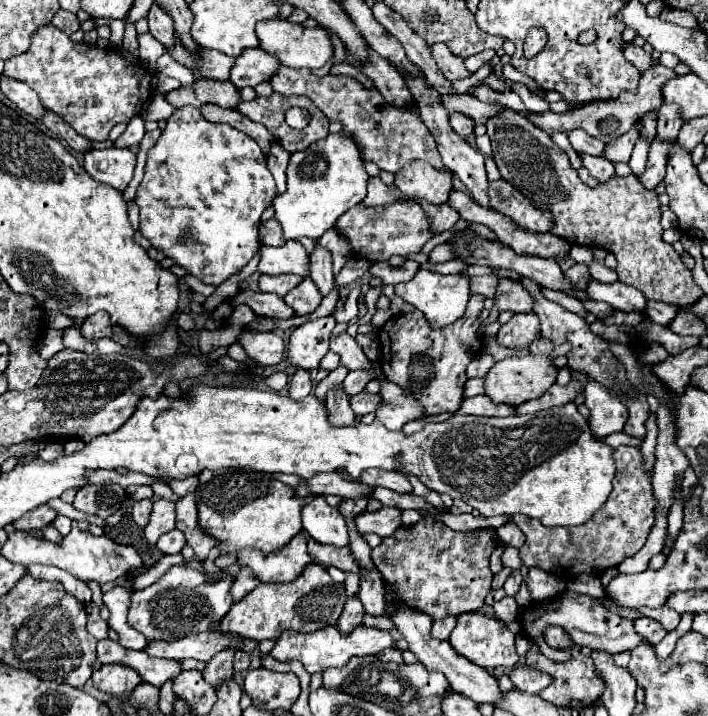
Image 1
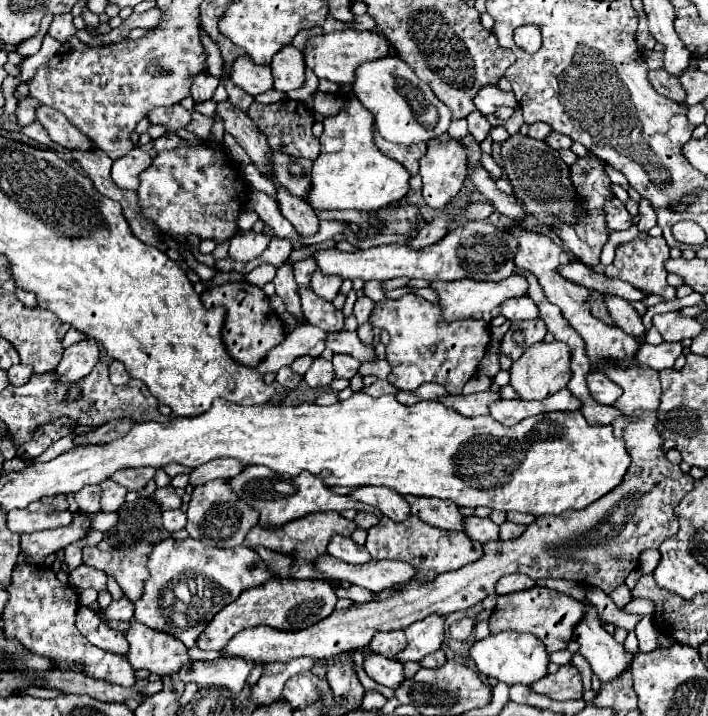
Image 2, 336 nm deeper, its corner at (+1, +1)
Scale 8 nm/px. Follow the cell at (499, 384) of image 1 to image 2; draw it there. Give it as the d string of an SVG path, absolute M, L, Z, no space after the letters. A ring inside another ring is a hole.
M539 342L533 344L523 352L519 360L513 362L511 366L511 386L519 392L521 400L543 400L551 396L553 392L559 392L561 388L567 386L571 378L571 350L563 342Z

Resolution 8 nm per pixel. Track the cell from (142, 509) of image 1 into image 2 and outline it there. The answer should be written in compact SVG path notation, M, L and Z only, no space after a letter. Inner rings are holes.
M125 468L125 470L115 472L111 480L125 486L127 490L139 492L153 476L155 476L155 468Z

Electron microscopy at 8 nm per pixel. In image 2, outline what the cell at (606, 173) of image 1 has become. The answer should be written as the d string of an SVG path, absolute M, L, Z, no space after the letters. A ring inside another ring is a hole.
M613 198L613 200L605 202L605 218L607 218L609 232L627 230L633 224L633 216L627 212L625 204L619 202L619 198Z

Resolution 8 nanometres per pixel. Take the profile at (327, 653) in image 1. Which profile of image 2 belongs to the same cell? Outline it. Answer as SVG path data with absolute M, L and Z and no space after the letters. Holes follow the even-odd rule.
M431 614L417 624L411 624L405 628L407 636L407 648L397 656L399 662L419 662L427 654L433 654L441 648L445 640L445 620L439 614Z

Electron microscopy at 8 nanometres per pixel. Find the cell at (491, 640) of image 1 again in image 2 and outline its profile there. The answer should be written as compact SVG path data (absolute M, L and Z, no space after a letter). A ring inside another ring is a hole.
M521 632L491 634L475 642L471 648L471 658L475 660L477 670L481 674L493 676L499 682L505 682L509 686L511 684L531 686L533 682L547 676L547 666L549 666L549 654L545 652L545 646L541 644L541 640L533 634L521 634Z

